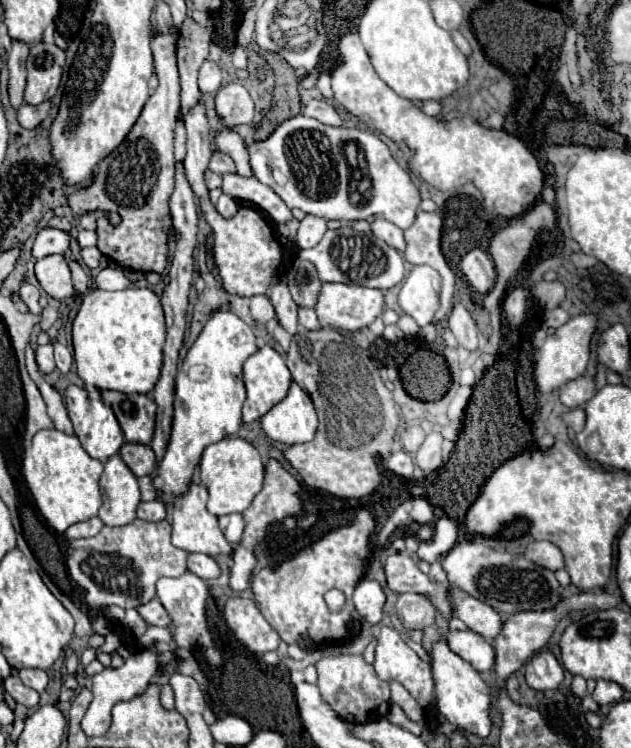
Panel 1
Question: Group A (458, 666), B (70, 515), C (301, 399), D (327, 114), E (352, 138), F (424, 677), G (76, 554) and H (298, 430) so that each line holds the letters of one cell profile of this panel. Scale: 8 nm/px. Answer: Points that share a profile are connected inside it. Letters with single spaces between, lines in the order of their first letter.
A
B
C H
D
E
F
G

